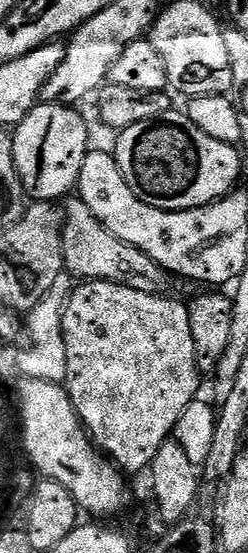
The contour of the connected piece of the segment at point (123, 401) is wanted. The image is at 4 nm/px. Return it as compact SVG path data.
M86 281L71 290L62 313L62 336L66 346L66 356L68 357L68 369L66 370L67 376L64 386L70 395L72 405L78 410L78 415L82 418L83 427L90 432L91 440L96 444L98 450L103 455L113 459L114 464L126 473L142 470L145 472L151 466L161 446L177 432L180 417L184 417L188 405L199 398L198 350L192 337L190 308L185 302L181 303L178 299L169 299L168 296L162 294L166 293L141 291L140 289L132 289L108 281L96 281L95 283Z

